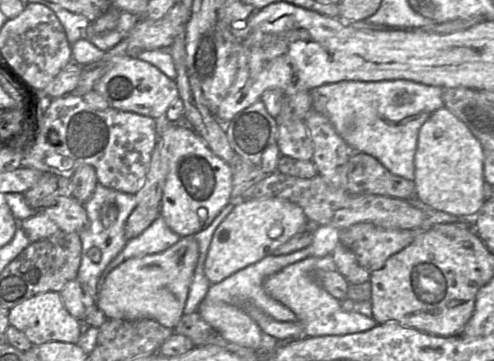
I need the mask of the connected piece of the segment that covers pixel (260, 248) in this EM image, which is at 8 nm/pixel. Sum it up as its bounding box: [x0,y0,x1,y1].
[204,199,307,284]

